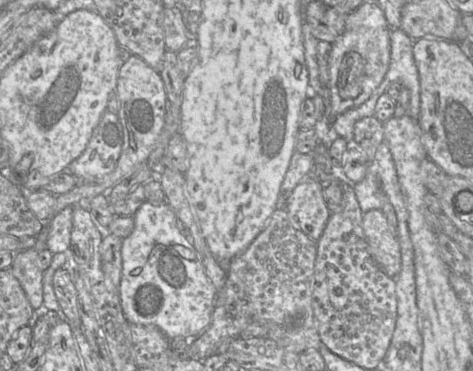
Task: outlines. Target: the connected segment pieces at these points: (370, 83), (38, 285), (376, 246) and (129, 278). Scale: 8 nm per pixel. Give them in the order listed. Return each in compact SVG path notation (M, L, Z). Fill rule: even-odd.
M364 1L347 15L343 34L332 43L328 55L327 88L332 116L357 107L369 99L383 81L390 64L390 28L375 1Z
M44 225L42 232L36 237L35 246L17 252L10 267L34 310L43 306L42 280L44 272L37 267L37 260L39 253L47 249L46 238L47 228Z
M369 210L363 213L362 226L372 259L388 277L395 278L401 270L400 245L386 216L381 210Z
M144 202L133 215L134 229L132 233L123 239L121 248L122 257L122 273L120 283L120 301L123 314L127 321L131 324L153 326L161 330L168 339L174 338L196 338L201 334L211 323L212 314L214 310L214 303L218 292L208 279L204 272L201 258L194 246L187 240L187 238L179 231L177 227L177 217L168 203L160 205L153 205L150 202ZM134 269L140 269L139 275L132 275Z

